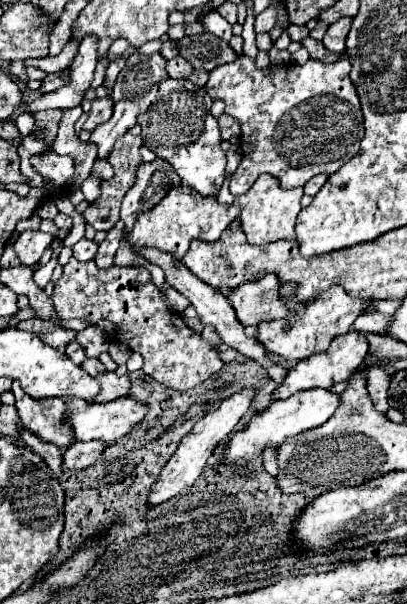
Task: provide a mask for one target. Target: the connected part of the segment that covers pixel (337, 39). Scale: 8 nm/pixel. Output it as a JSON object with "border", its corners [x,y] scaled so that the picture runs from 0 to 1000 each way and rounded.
{"border":[[[845,26],[835,33],[826,33],[821,40],[806,43],[791,70],[796,76],[811,83],[811,86],[826,86],[826,89],[840,89],[850,83],[850,56],[860,50],[860,40],[865,40],[865,30]]]}

